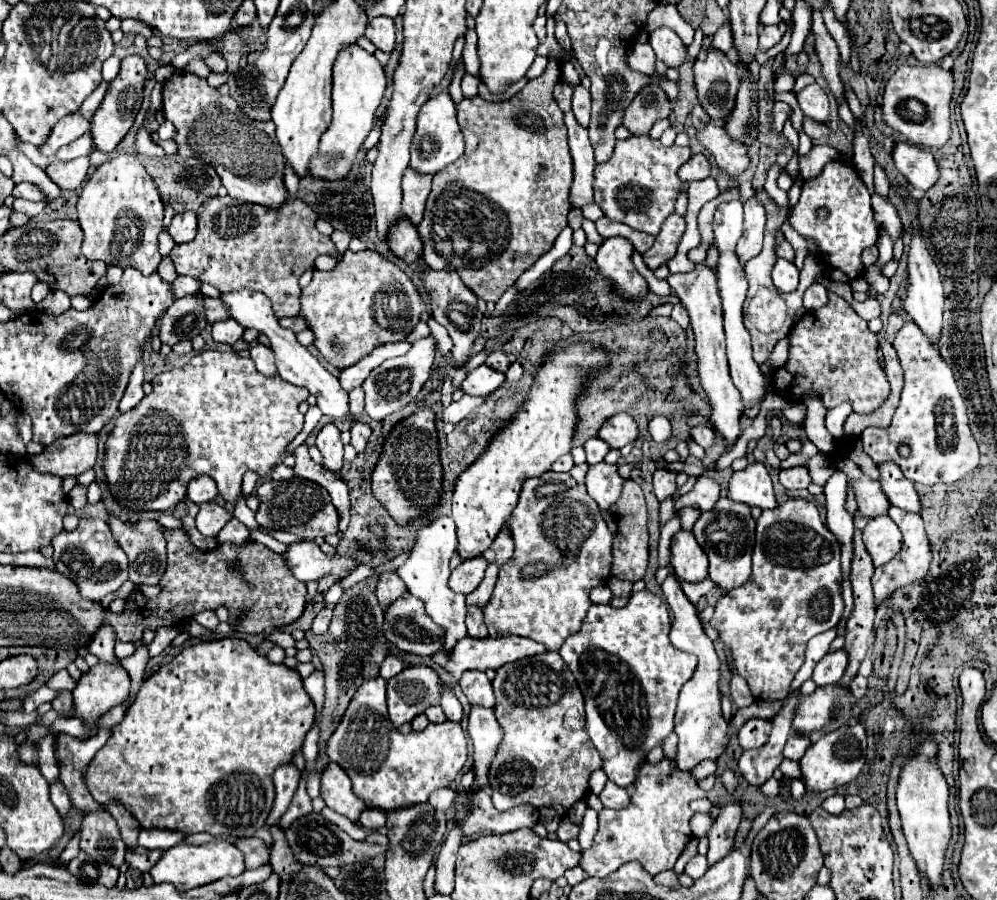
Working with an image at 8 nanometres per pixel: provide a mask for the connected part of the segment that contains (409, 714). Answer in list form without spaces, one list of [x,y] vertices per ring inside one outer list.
[[[410,666],[388,680],[388,714],[396,728],[412,722],[428,706],[440,704],[440,678],[428,666]]]

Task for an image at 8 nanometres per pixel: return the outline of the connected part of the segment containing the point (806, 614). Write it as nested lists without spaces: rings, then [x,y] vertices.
[[[786,500],[774,510],[764,510],[756,520],[752,576],[742,588],[730,590],[716,604],[710,624],[718,630],[724,650],[734,654],[738,674],[748,682],[756,700],[784,700],[788,696],[792,678],[804,662],[804,650],[812,636],[838,626],[842,602],[842,574],[840,574],[840,544],[834,534],[820,520],[816,504],[808,500]]]

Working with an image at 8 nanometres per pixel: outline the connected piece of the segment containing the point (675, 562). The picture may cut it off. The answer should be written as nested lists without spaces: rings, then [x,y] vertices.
[[[690,530],[672,536],[670,566],[680,582],[702,582],[708,576],[708,558]]]

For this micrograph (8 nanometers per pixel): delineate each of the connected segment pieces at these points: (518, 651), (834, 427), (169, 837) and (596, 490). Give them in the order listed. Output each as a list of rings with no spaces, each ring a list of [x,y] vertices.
[[[464,636],[458,644],[456,650],[452,650],[452,658],[444,658],[444,654],[434,654],[434,662],[438,666],[442,666],[444,670],[448,670],[456,680],[460,678],[460,674],[464,670],[498,670],[500,666],[508,664],[508,662],[516,662],[520,658],[528,658],[528,656],[536,656],[536,654],[544,654],[546,646],[540,642],[532,642],[530,638],[520,638],[520,636],[506,636],[506,638],[468,638]]]
[[[840,404],[840,406],[832,408],[832,410],[828,410],[828,414],[826,414],[826,428],[828,428],[828,432],[834,438],[840,438],[840,434],[844,434],[842,424],[844,424],[844,420],[846,420],[846,416],[850,412],[852,412],[850,404]]]
[[[142,830],[138,844],[142,844],[146,850],[168,850],[172,846],[176,846],[178,842],[182,842],[186,838],[186,834],[178,834],[172,830]]]
[[[606,462],[590,466],[586,474],[588,494],[596,500],[602,512],[608,512],[618,502],[622,486],[624,486],[624,478],[618,474],[618,468]]]

